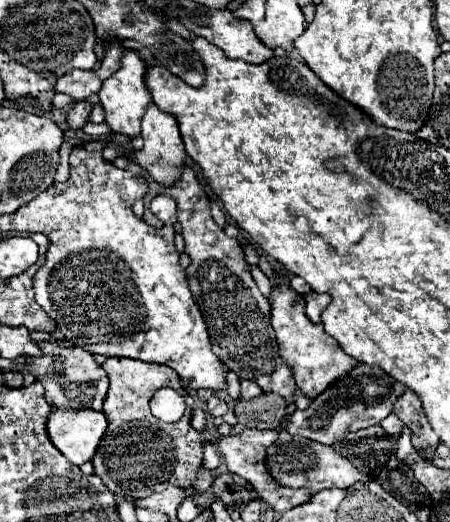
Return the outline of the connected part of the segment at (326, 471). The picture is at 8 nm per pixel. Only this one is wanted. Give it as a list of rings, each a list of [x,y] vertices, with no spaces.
[[[282,431],[280,437],[282,437],[280,441],[276,441],[266,449],[266,469],[278,485],[304,487],[304,489],[310,489],[312,493],[318,493],[328,487],[346,489],[356,481],[368,481],[366,475],[362,475],[346,457],[334,453],[334,449],[328,445],[314,443],[304,437],[294,437],[294,435],[288,435],[286,431]]]

